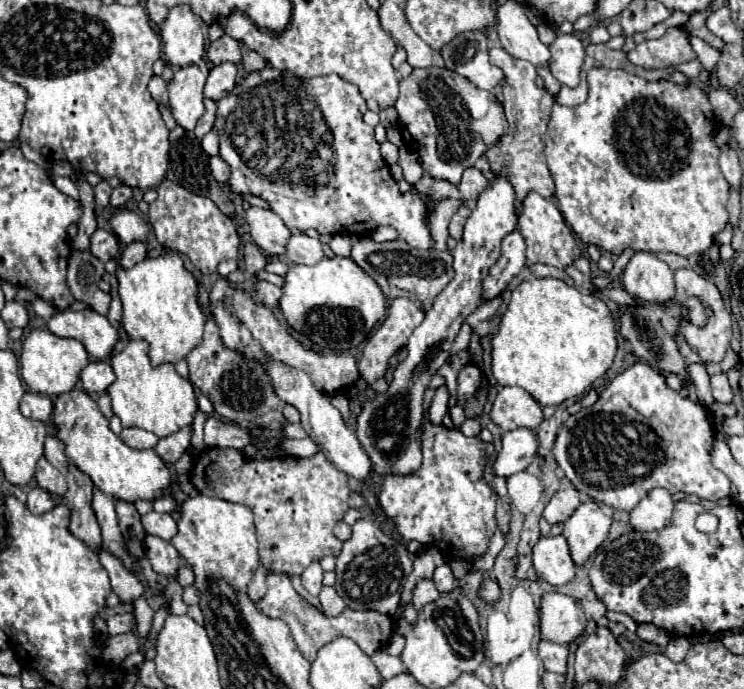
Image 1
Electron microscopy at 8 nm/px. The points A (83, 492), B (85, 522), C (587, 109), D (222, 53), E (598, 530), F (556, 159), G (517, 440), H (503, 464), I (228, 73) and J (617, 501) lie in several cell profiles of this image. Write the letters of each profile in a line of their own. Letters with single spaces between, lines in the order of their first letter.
A B
C F
D
E
G H
I
J

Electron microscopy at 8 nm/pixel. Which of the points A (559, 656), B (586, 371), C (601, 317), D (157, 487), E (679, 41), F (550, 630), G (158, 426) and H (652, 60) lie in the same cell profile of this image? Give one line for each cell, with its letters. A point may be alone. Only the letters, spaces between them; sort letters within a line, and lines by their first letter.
A
B C
D
E H
F
G

